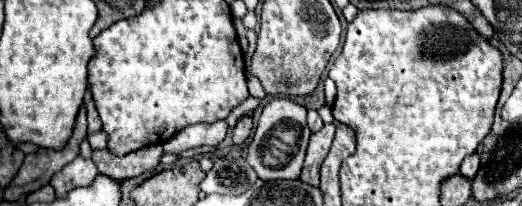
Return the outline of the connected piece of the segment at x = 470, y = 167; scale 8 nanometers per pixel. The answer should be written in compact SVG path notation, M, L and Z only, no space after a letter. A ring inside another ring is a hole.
M477 154L467 156L467 158L463 160L463 164L461 164L461 174L463 174L465 178L473 180L473 176L477 174L477 170L479 170L479 156L477 156Z

